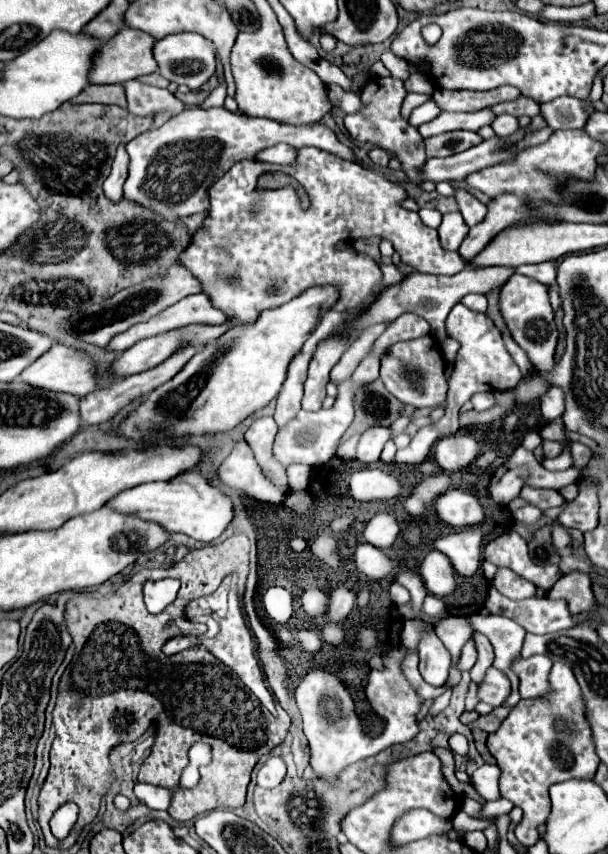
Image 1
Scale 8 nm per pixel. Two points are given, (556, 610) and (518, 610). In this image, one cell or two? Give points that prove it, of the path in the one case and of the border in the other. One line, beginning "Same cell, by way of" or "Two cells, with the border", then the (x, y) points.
Same cell, by way of (547, 606)

